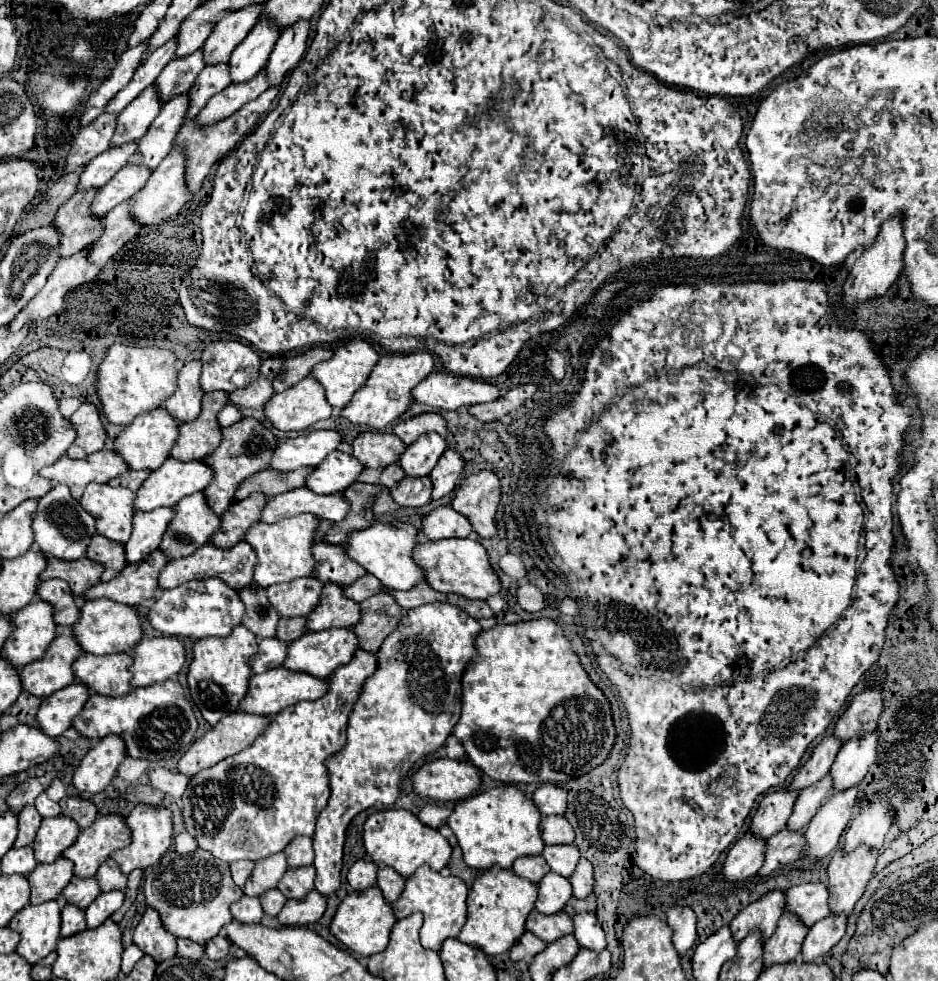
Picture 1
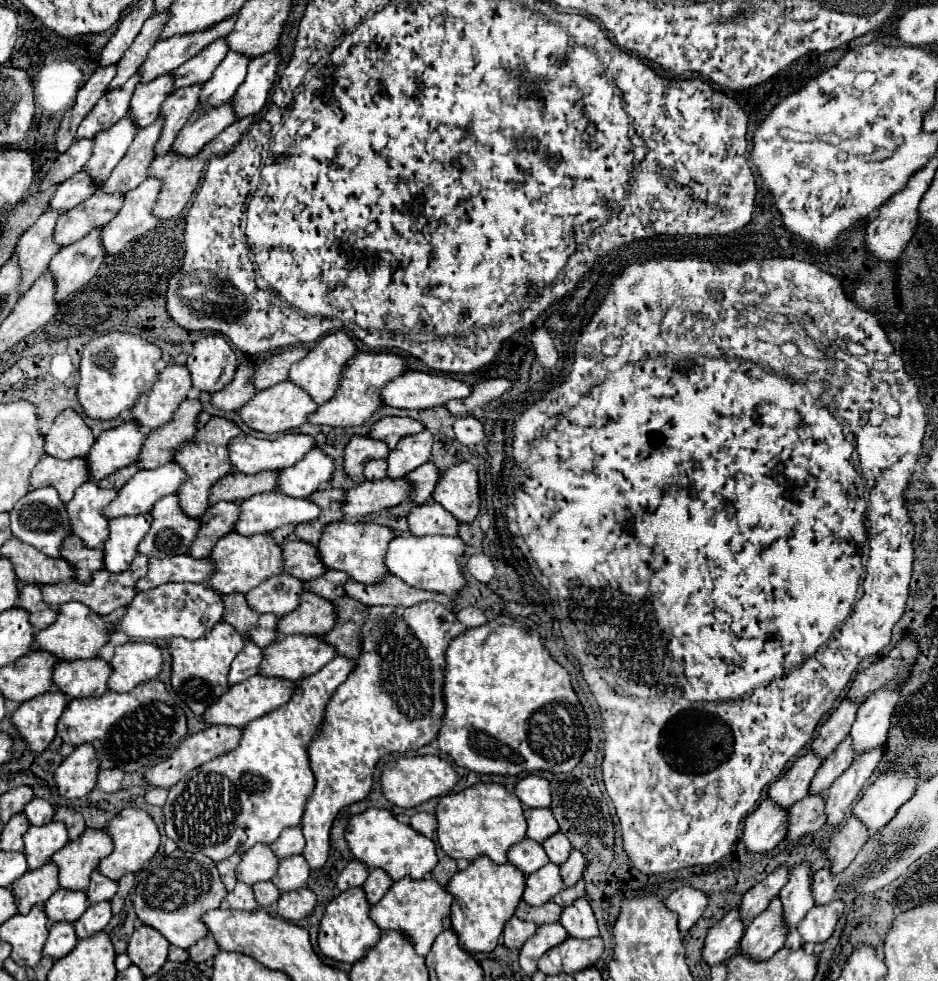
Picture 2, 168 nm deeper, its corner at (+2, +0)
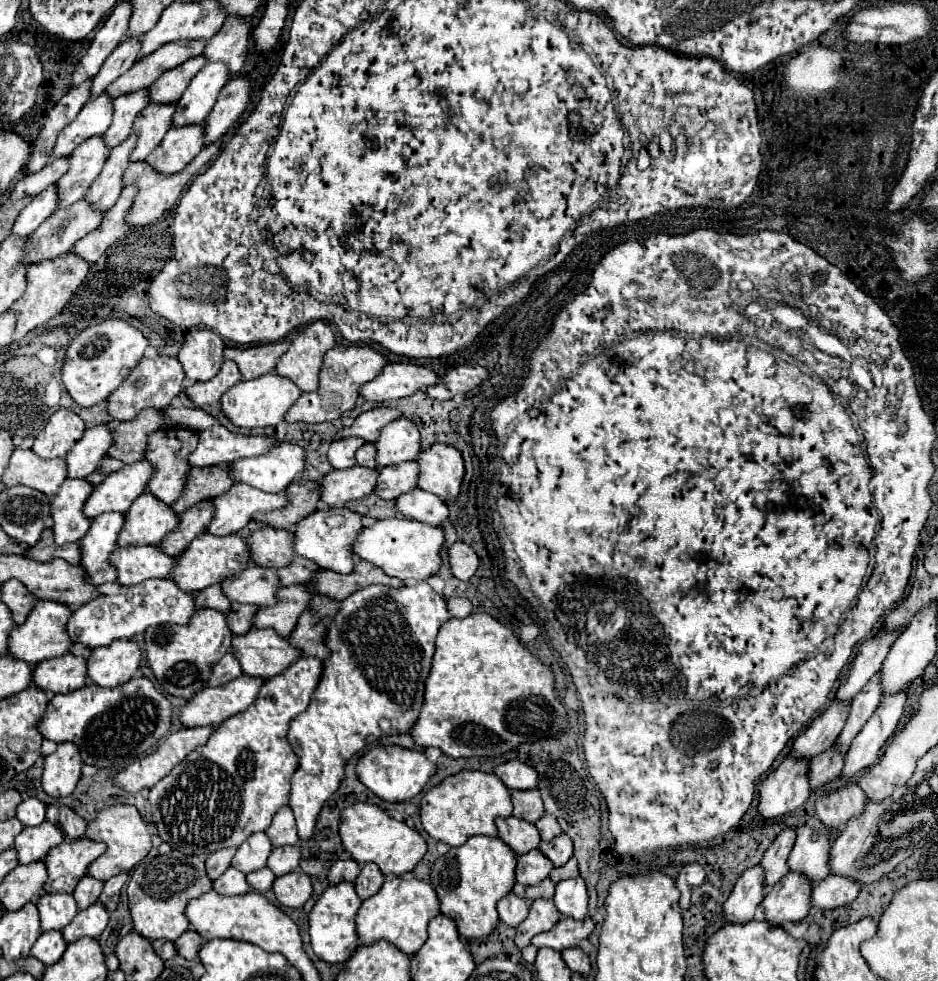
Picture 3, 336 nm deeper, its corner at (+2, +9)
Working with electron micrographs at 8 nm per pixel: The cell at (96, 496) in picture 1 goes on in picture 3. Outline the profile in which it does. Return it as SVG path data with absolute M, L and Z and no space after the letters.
M66 479L52 497L52 531L58 545L74 543L88 531L90 519L84 517L82 507L92 489L86 479Z

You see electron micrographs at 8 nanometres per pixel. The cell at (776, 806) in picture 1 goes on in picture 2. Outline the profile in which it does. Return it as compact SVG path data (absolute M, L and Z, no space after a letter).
M812 752L800 756L794 766L770 786L768 798L772 798L776 806L788 810L788 806L808 796L808 786L820 764L822 760L816 758Z

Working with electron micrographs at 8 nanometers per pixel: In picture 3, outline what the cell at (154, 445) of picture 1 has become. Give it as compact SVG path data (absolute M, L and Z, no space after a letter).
M96 425L84 431L82 439L68 451L66 467L70 479L84 479L96 471L98 463L106 457L108 447L112 445L112 433L104 425Z

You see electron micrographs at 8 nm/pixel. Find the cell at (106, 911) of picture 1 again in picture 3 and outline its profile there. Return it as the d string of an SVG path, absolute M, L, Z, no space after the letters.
M94 903L92 907L76 913L76 917L68 923L68 927L64 927L62 937L66 943L72 943L82 937L98 939L102 935L102 931L106 929L106 925L108 925L106 907L102 903Z

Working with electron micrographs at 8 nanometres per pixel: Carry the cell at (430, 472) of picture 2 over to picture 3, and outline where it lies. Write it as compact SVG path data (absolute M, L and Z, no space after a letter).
M406 461L406 463L396 463L392 467L378 467L378 481L376 481L376 491L380 499L396 499L398 495L416 489L416 479L418 479L418 463L416 461Z

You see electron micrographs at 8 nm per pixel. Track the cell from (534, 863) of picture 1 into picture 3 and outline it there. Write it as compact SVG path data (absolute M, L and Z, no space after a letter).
M516 817L496 819L496 827L498 827L498 837L518 855L536 849L542 841L536 827L524 819Z

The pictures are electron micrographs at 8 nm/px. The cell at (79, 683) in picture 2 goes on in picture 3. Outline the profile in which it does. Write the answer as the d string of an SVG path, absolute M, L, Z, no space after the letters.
M70 653L40 661L34 667L34 685L50 693L70 693L86 685L86 659Z

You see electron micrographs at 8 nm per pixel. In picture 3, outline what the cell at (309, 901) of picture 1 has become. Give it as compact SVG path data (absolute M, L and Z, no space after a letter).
M292 871L288 875L276 877L272 891L276 893L276 899L286 907L302 907L310 895L312 895L312 883L310 877L302 871Z

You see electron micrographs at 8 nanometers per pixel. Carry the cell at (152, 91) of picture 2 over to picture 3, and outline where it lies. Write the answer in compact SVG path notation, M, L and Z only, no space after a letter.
M136 91L130 95L122 95L114 101L114 113L112 113L112 125L104 133L104 143L108 147L120 145L124 139L130 137L132 133L132 123L136 115L148 105L148 91Z

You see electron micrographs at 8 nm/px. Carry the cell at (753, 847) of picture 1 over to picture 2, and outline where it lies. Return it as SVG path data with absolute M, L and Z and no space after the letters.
M764 800L746 820L742 830L742 842L750 854L772 852L786 836L786 810Z

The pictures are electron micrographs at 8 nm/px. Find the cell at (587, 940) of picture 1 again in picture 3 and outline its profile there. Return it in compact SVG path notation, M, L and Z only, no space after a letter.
M582 877L566 879L556 885L554 905L562 915L572 919L584 919L588 915L588 893Z

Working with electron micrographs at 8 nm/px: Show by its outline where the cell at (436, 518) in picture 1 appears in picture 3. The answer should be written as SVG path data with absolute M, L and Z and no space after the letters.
M414 489L404 495L398 495L396 507L404 517L428 525L442 525L448 519L446 503L440 497L422 489Z

